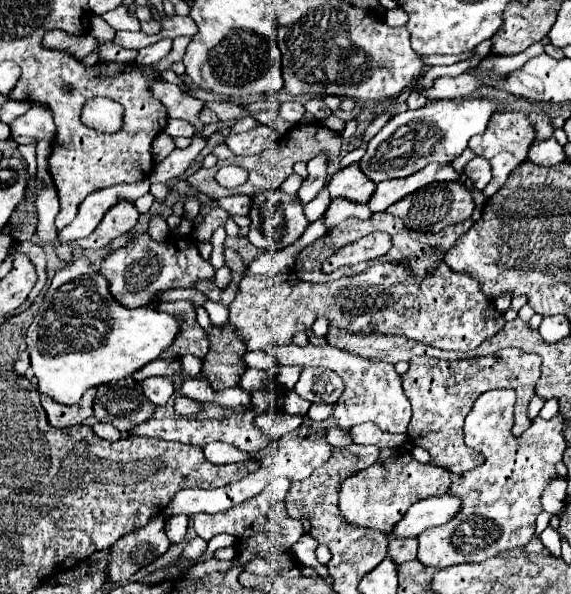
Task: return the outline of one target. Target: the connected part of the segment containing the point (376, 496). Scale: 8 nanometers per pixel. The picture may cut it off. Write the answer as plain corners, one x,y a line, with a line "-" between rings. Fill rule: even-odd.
403,447
383,449
369,469
373,471
355,473
343,481
339,491
339,511
351,525
363,525
383,533
389,533
413,503
427,497
441,497
451,487
451,475
447,469
415,461

